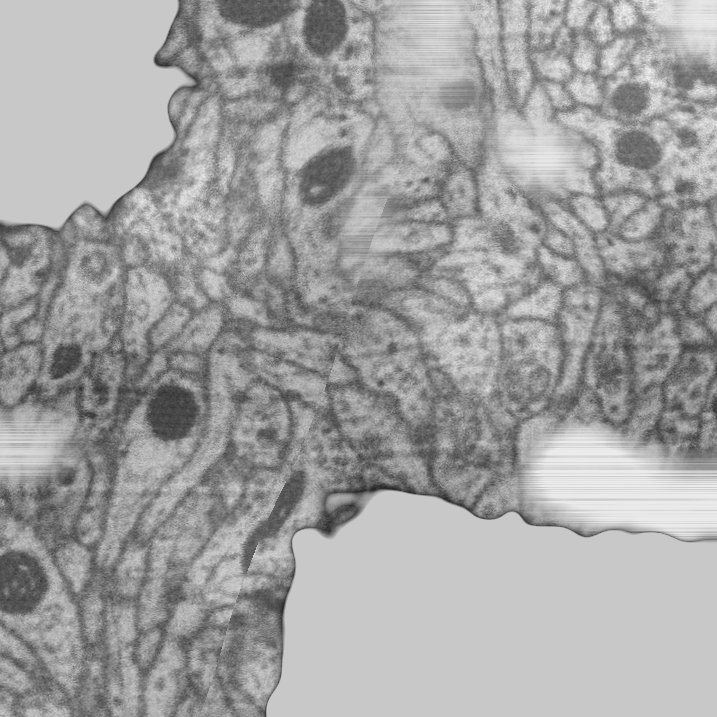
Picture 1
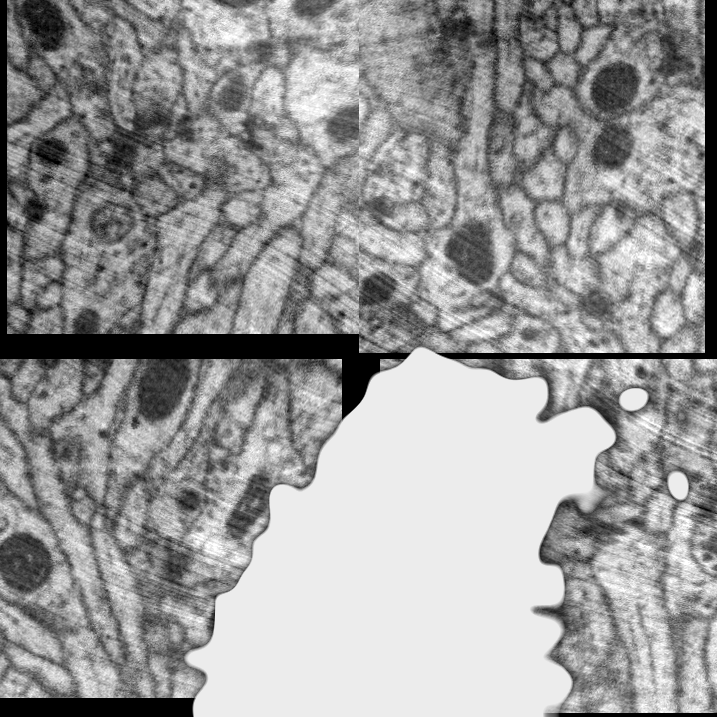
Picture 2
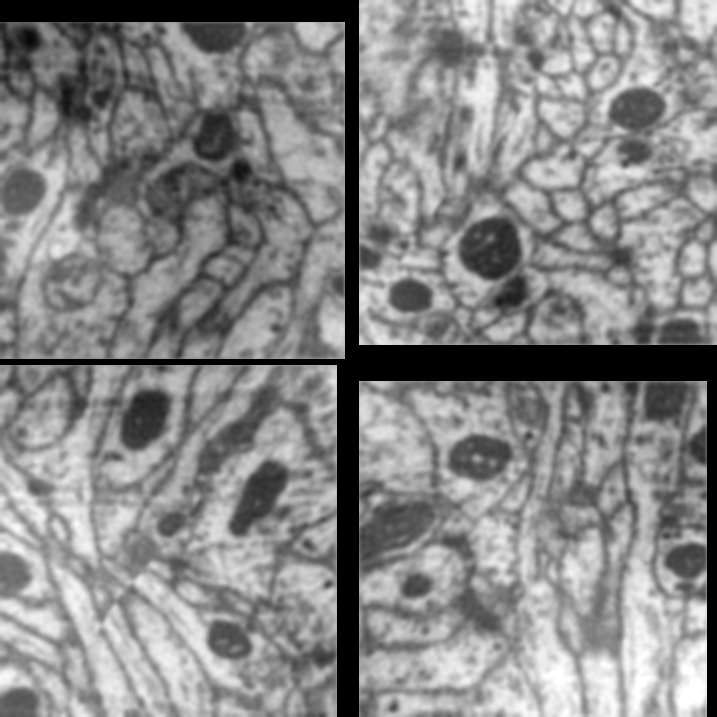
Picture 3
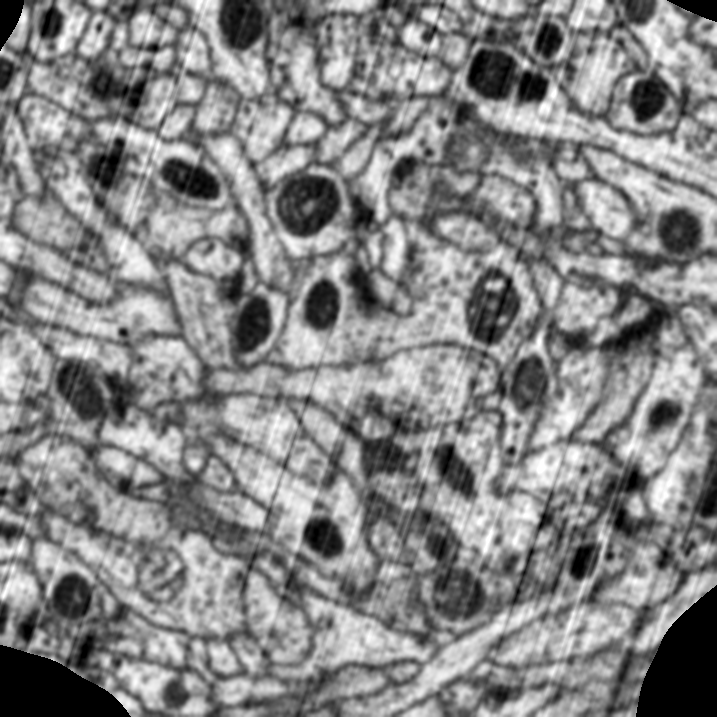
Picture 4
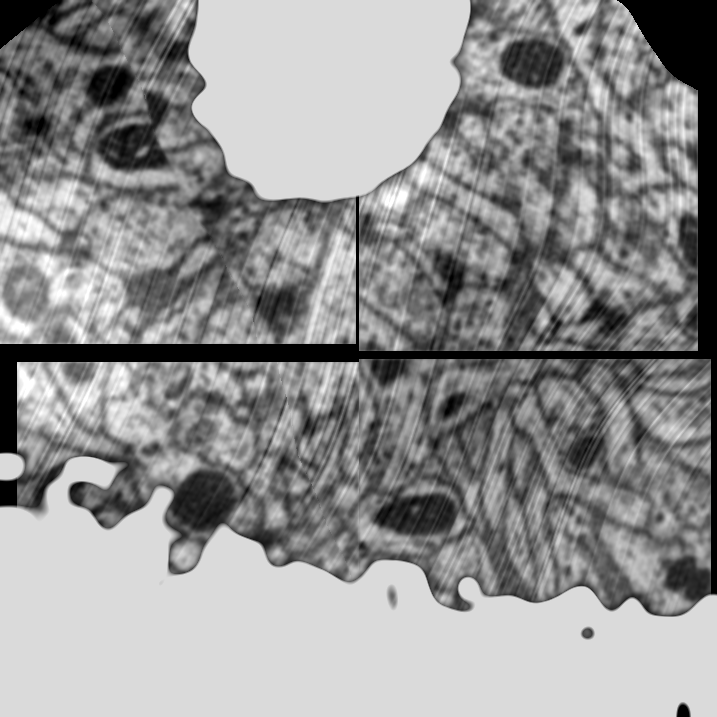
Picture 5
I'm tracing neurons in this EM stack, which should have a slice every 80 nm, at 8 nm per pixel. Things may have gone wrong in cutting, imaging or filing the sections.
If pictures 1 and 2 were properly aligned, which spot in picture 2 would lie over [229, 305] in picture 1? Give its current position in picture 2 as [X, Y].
[269, 231]

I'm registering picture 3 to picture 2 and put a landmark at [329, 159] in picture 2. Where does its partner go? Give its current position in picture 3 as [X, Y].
[318, 226]

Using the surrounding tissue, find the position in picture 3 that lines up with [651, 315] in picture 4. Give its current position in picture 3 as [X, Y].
[496, 621]

